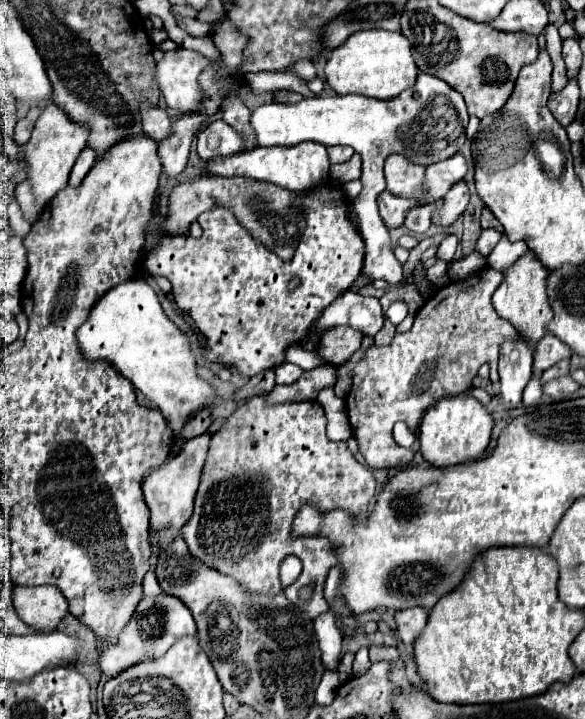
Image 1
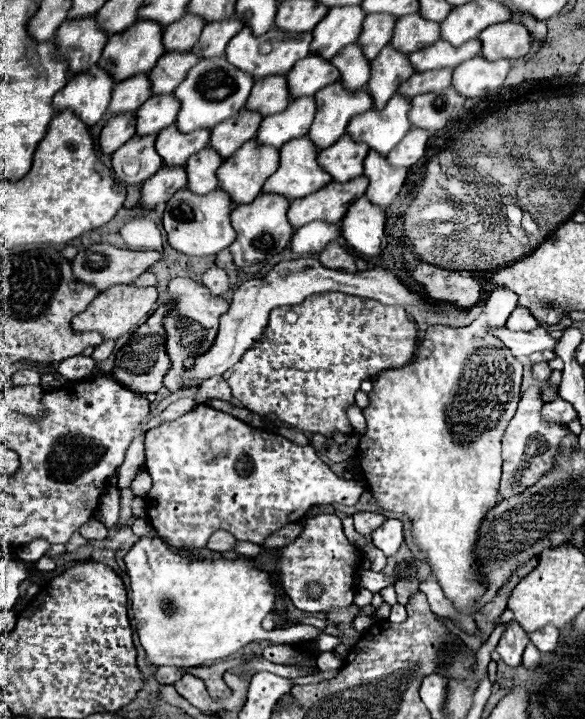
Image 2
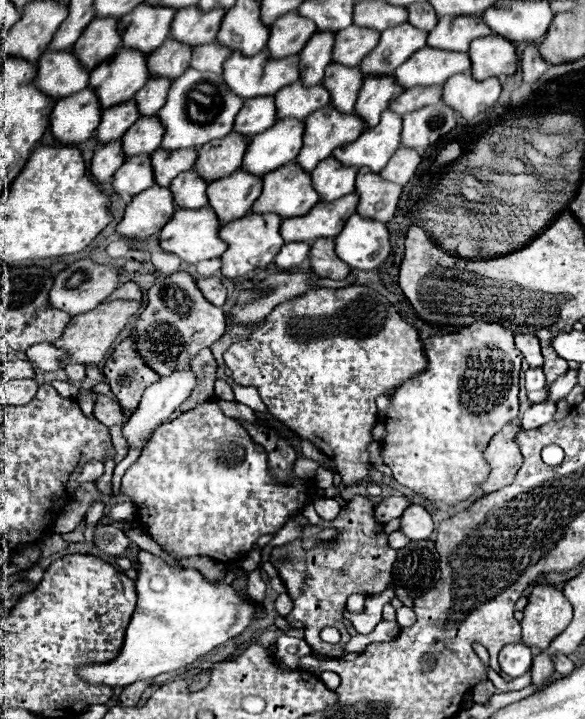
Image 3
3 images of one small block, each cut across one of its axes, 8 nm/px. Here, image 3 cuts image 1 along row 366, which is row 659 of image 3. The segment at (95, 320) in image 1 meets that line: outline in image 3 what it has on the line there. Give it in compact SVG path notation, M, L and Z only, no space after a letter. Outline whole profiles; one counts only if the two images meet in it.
M144 550L138 552L138 564L138 604L128 624L122 652L108 664L82 666L80 676L86 682L116 688L164 672L174 672L192 664L226 640L242 634L254 618L254 604L240 598L232 587L237 577L234 572L227 572L222 580L210 582L198 570L168 564L160 556Z

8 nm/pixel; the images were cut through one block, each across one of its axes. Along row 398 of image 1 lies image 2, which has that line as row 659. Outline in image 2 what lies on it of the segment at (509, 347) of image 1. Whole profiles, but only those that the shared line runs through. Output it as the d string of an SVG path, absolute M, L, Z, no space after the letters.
M512 620L512 622L508 622L508 626L502 632L496 652L508 666L518 666L518 664L522 664L522 652L528 642L530 642L528 634L522 630L522 626L518 622Z

